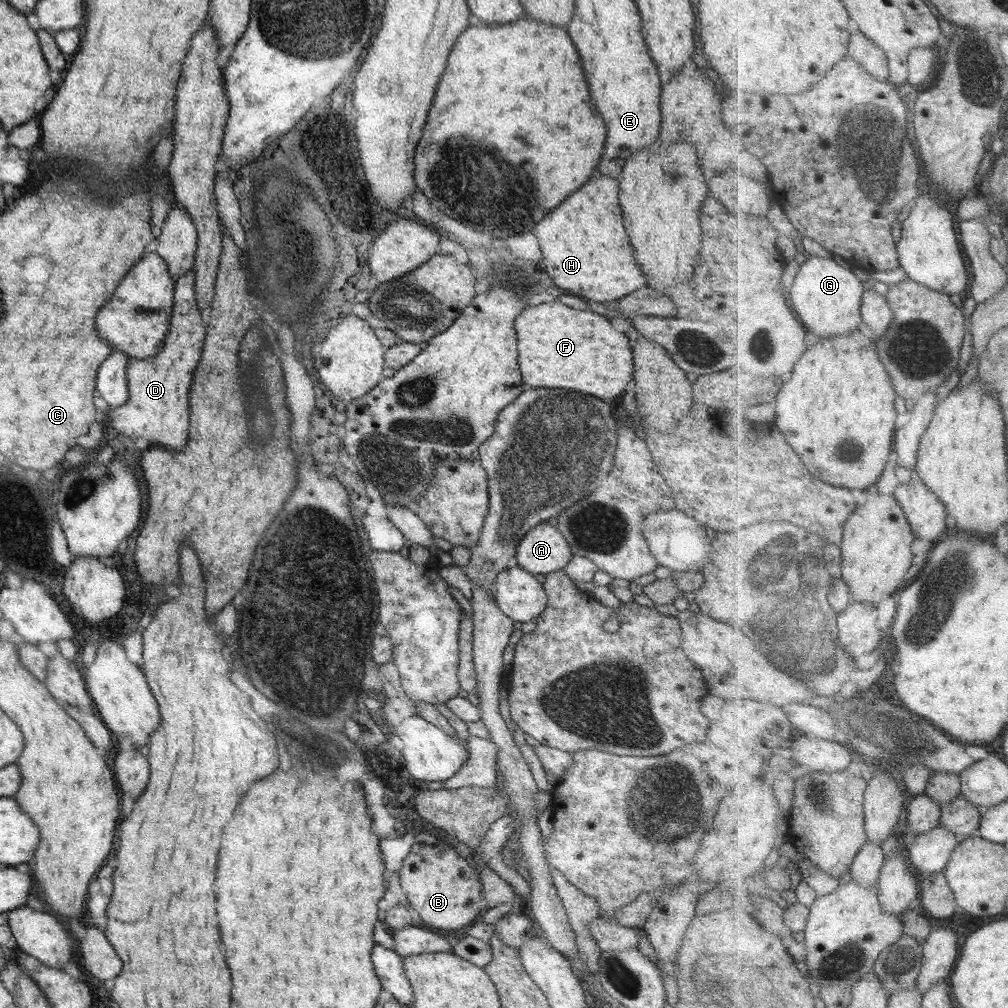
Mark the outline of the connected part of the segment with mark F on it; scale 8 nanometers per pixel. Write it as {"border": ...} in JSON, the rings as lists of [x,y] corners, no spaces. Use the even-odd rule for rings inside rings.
{"border":[[[560,301],[525,307],[514,320],[517,333],[518,365],[522,373],[522,383],[532,388],[566,388],[582,394],[589,394],[608,400],[622,396],[633,380],[633,352],[626,333],[618,332],[606,316],[586,309],[574,309]]]}

